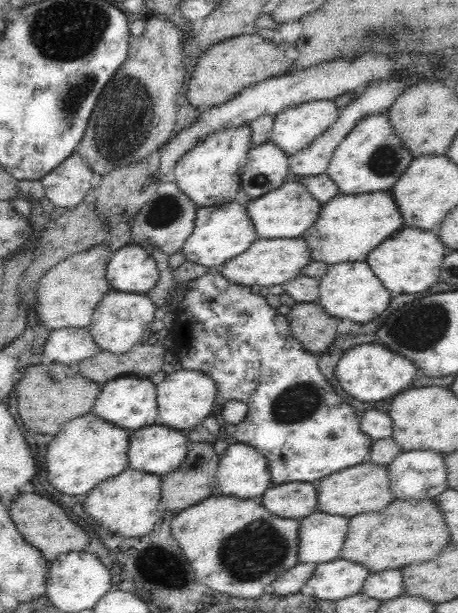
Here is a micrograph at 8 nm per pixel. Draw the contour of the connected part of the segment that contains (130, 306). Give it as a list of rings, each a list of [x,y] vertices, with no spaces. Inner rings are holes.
[[[111,288],[94,310],[88,330],[97,346],[102,348],[103,353],[123,354],[140,343],[142,335],[154,323],[156,309],[156,305],[147,294],[124,293]]]

